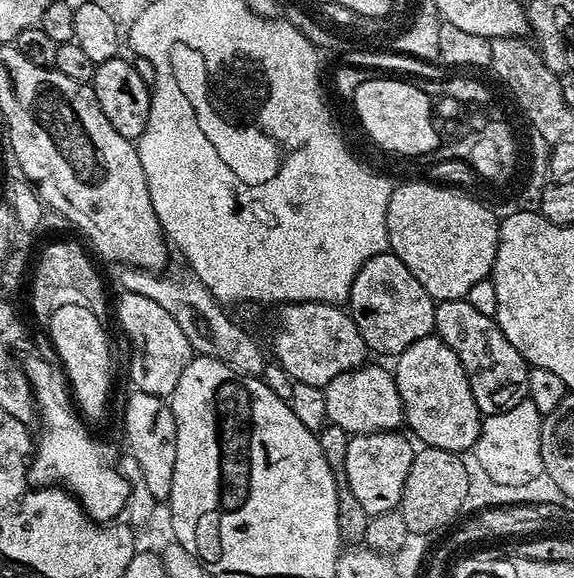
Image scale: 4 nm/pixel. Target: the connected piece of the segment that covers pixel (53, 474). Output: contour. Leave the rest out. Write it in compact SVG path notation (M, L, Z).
M43 342L36 346L35 352L29 353L27 357L24 355L21 363L25 378L29 378L29 386L35 395L38 427L43 427L27 466L28 484L37 488L65 489L97 524L118 521L128 507L127 499L130 496L132 499L133 485L125 479L116 461L114 464L103 453L102 446L83 429L84 421L73 407L67 377L57 363L54 348L50 343Z

